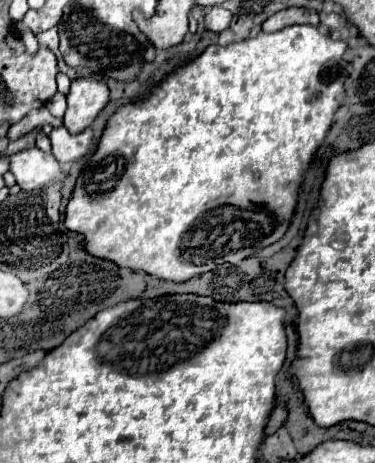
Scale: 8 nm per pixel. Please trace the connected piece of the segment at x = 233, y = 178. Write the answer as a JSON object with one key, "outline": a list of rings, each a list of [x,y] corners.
{"outline":[[[293,25],[275,33],[261,31],[257,37],[239,43],[231,43],[225,47],[207,47],[197,59],[173,69],[157,87],[151,89],[149,97],[115,109],[103,129],[95,153],[83,165],[83,171],[75,181],[71,199],[65,209],[65,227],[83,237],[83,247],[87,253],[93,253],[95,257],[105,261],[113,261],[115,265],[121,265],[125,269],[145,271],[157,279],[175,283],[213,271],[221,263],[239,263],[241,259],[247,259],[263,247],[279,241],[291,223],[297,203],[297,189],[303,181],[303,171],[307,169],[317,147],[323,143],[333,123],[335,111],[339,109],[337,95],[343,93],[345,77],[341,71],[347,65],[347,61],[343,59],[345,51],[345,41],[333,39],[313,25]]]}

